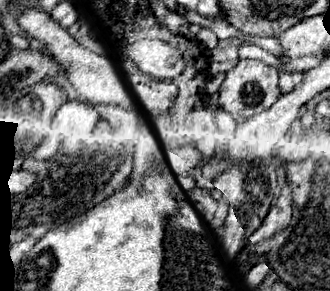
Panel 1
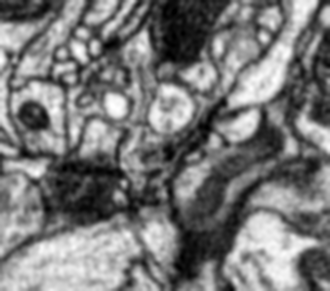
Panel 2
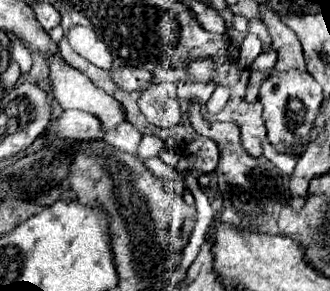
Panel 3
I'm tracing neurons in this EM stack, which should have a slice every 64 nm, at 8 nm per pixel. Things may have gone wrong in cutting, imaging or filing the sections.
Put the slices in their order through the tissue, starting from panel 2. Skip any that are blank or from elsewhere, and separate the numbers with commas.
2, 3, 1

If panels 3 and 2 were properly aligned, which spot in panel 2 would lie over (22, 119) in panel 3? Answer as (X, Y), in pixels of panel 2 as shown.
(313, 111)

